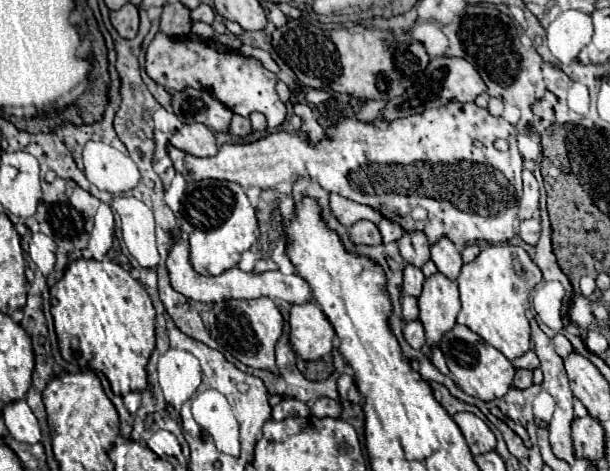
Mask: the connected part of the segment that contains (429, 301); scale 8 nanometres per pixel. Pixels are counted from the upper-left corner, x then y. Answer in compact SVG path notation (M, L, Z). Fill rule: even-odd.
M436 272L434 276L426 278L424 290L418 296L418 308L418 320L422 322L426 336L426 352L432 356L432 352L440 348L444 334L456 324L456 314L460 310L458 288L444 274Z

